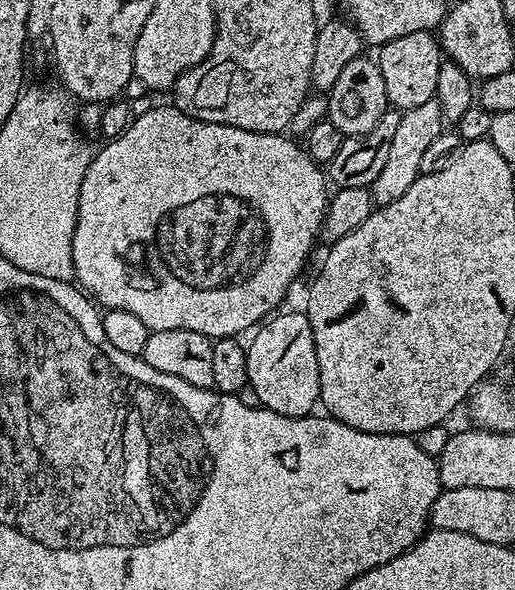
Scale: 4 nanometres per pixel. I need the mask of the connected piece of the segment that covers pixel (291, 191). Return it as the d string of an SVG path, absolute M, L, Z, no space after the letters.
M166 105L166 107L153 107L150 111L145 111L141 116L134 118L127 130L122 135L116 135L114 139L108 140L104 145L105 148L98 150L94 154L91 165L87 169L87 173L83 177L83 185L79 189L79 209L77 210L77 220L75 221L75 233L71 241L71 257L73 258L73 279L79 284L82 291L86 295L92 297L102 308L114 311L115 309L123 309L135 313L135 317L139 317L139 321L143 321L143 325L149 327L150 332L166 331L167 329L187 329L195 333L203 333L210 339L227 339L230 337L240 336L240 331L248 332L250 329L256 328L266 317L272 316L278 310L277 307L285 299L285 294L289 291L289 286L297 279L297 274L305 267L305 262L309 259L309 254L313 251L313 238L320 236L323 231L325 222L325 208L329 206L331 198L330 188L327 186L327 175L316 161L303 150L300 142L292 143L289 139L284 139L284 134L278 133L259 133L258 131L248 131L247 129L235 129L231 125L219 125L218 123L208 123L207 121L199 121L187 117L179 108Z

